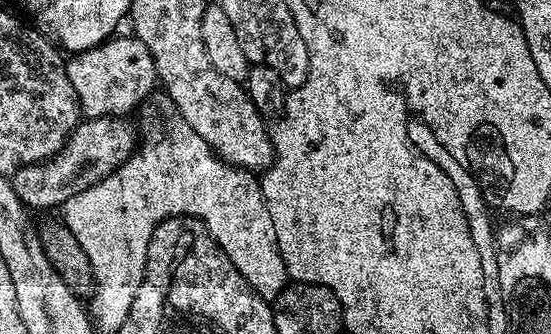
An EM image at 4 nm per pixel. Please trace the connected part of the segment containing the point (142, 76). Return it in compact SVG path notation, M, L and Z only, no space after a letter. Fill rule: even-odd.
M132 34L121 35L114 35L105 43L95 46L91 50L74 52L68 57L65 69L75 86L75 94L82 113L88 119L94 120L100 116L128 117L130 115L128 112L135 111L152 94L153 87L155 89L158 87L155 58L151 58L151 50L147 50L147 46L143 46L143 42Z

